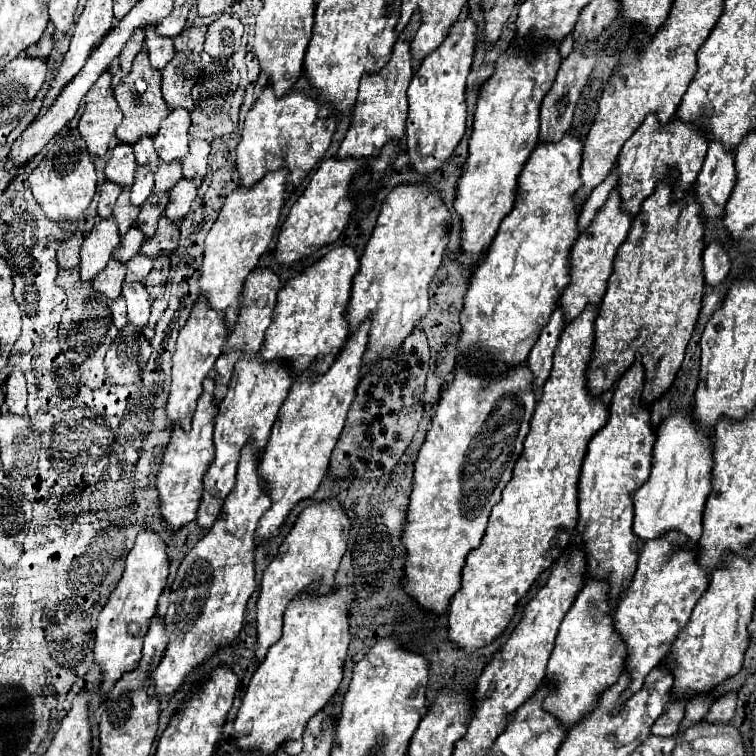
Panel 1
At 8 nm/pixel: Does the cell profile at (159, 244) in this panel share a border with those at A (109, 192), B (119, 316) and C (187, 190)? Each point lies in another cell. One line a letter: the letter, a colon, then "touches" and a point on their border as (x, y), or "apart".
A: apart
B: apart
C: touches (170, 219)

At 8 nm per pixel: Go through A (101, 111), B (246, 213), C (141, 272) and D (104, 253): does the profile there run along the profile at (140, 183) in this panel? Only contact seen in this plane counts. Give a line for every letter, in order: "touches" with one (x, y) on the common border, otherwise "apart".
A: apart
B: apart
C: apart
D: apart

